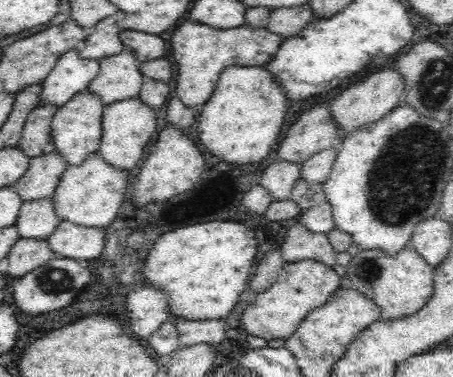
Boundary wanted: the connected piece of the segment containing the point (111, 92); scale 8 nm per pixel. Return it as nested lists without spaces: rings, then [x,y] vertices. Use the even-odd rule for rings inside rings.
[[[125,48],[121,54],[99,59],[101,70],[87,91],[97,93],[105,104],[139,95],[144,82],[135,51]]]

